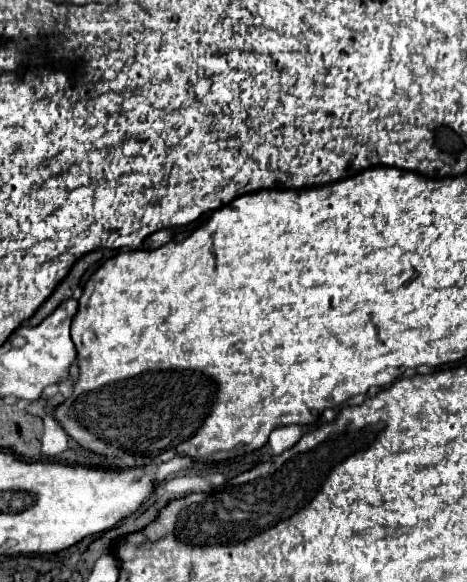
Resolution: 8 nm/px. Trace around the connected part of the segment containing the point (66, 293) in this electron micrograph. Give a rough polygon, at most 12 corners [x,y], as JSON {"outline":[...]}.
{"outline":[[102,251],[80,257],[68,277],[28,319],[38,325],[64,299],[72,297],[84,271],[102,259]]}

